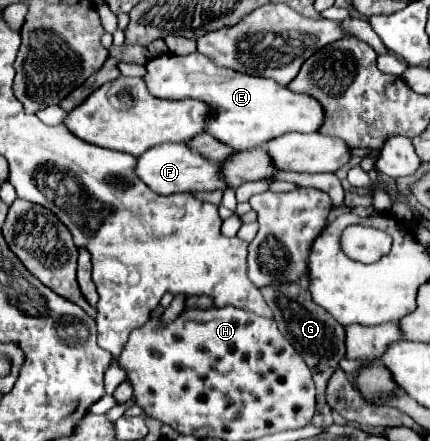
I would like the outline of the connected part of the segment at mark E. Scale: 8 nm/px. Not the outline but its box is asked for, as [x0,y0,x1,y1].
[145,53,325,151]

